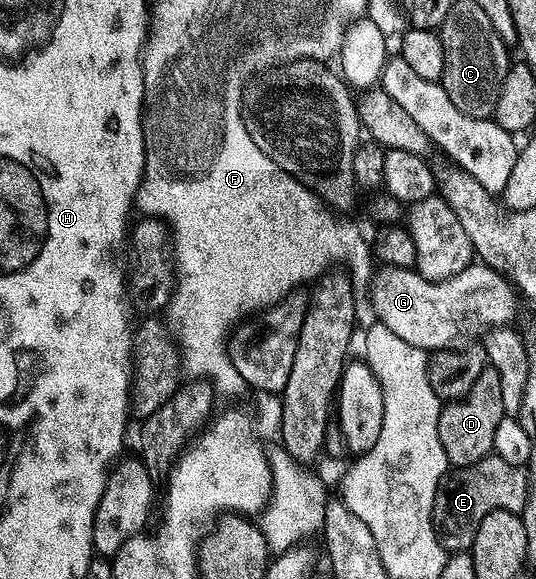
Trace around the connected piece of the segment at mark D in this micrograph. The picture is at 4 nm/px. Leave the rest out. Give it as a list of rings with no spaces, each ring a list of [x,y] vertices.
[[[487,365],[486,369],[476,376],[476,384],[468,388],[462,398],[447,401],[440,412],[438,431],[440,444],[444,444],[446,461],[451,467],[471,466],[484,460],[493,451],[496,440],[496,427],[502,418],[507,417],[500,393],[500,372]]]

